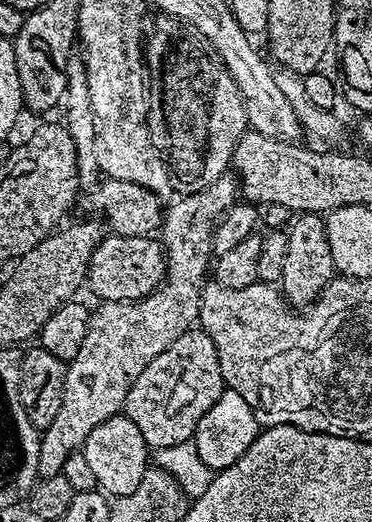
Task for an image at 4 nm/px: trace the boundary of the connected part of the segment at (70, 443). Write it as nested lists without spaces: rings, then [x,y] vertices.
[[[225,182],[204,192],[190,192],[180,197],[182,200],[163,216],[163,247],[167,261],[167,282],[157,291],[146,296],[144,300],[132,302],[105,302],[98,312],[92,313],[89,329],[81,347],[81,353],[68,361],[65,370],[65,389],[63,390],[63,406],[59,414],[55,414],[55,422],[44,429],[39,450],[39,473],[42,477],[62,475],[62,468],[70,455],[76,453],[84,445],[85,440],[103,422],[110,420],[124,409],[125,399],[131,386],[143,370],[163,350],[167,350],[185,332],[190,331],[198,323],[201,315],[201,290],[207,283],[205,271],[210,271],[213,251],[213,232],[219,221],[234,207],[233,192]]]

